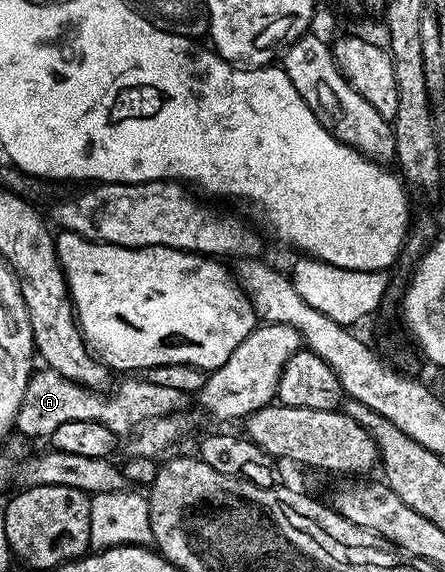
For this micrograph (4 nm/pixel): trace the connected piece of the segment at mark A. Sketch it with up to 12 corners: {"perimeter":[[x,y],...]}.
{"perimeter":[[49,367],[16,418],[28,439],[94,420],[117,437],[185,407],[178,389],[126,377],[90,390]]}

